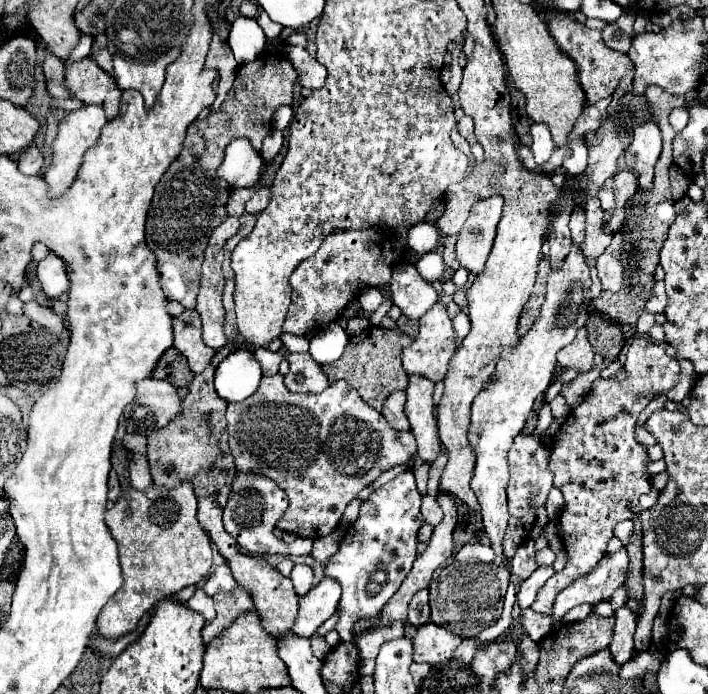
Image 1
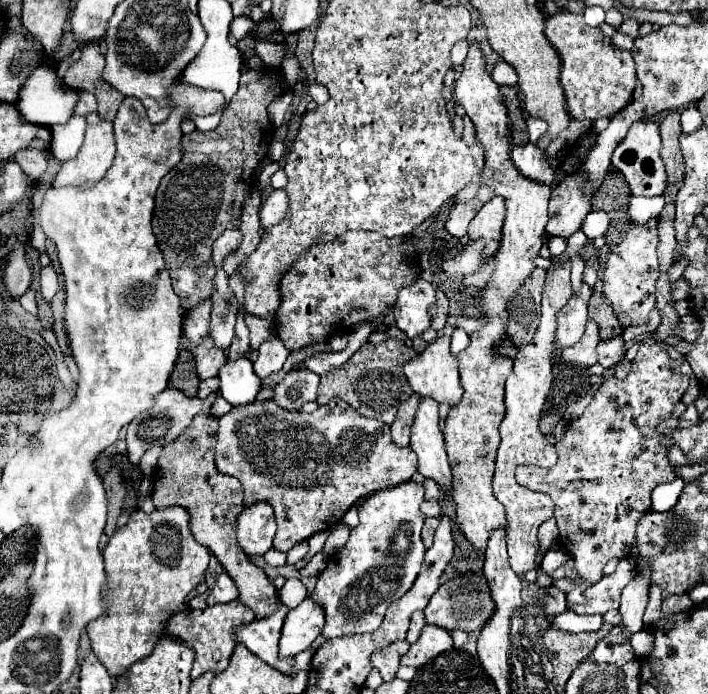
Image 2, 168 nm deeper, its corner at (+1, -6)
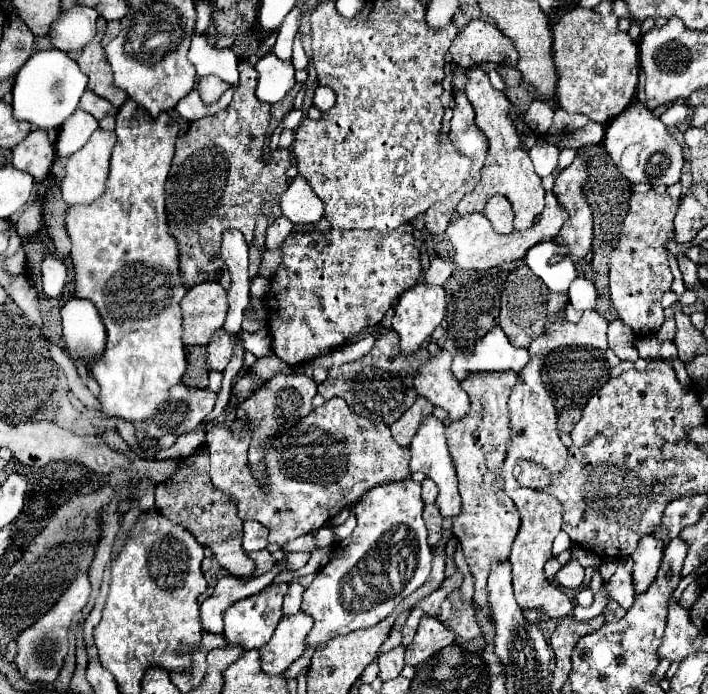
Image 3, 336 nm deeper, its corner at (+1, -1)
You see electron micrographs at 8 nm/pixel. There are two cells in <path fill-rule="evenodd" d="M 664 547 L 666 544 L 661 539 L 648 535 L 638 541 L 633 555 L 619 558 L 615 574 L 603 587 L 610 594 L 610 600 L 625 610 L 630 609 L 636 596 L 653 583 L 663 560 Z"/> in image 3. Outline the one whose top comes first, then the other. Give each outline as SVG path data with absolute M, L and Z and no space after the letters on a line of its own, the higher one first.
M648 535L638 541L637 549L630 555L633 558L633 584L640 595L653 583L663 560L664 547L661 539Z
M619 558L619 566L615 574L607 583L604 583L604 590L610 594L610 600L614 600L623 609L628 610L635 604L636 596L639 594L635 591L633 584L633 558Z

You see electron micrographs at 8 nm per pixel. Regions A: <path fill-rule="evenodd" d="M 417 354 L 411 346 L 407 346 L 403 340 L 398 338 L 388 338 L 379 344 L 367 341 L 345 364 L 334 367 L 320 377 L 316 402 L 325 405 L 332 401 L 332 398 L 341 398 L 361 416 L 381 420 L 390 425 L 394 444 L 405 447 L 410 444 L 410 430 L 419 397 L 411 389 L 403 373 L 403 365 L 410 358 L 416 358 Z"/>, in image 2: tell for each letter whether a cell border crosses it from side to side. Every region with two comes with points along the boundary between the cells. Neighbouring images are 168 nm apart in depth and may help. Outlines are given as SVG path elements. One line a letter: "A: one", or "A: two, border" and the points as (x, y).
A: two, border (414, 393), (397, 407), (394, 420), (390, 425)

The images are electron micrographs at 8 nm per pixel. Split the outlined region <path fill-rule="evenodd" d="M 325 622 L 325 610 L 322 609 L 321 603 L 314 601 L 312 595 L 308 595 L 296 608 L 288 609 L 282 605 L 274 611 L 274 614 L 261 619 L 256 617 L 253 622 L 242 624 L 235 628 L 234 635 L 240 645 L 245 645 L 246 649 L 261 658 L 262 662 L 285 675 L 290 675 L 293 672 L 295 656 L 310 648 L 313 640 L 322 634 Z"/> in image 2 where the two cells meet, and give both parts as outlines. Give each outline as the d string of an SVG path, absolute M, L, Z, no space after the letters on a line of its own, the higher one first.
M312 595L306 596L296 608L290 608L282 626L280 656L295 657L309 649L313 640L322 634L325 622L325 610Z
M282 605L274 614L266 615L265 618L253 619L253 622L244 623L235 628L235 640L240 645L245 645L250 653L256 654L262 662L280 670L285 675L293 672L295 657L281 657L279 643L282 626L289 609Z

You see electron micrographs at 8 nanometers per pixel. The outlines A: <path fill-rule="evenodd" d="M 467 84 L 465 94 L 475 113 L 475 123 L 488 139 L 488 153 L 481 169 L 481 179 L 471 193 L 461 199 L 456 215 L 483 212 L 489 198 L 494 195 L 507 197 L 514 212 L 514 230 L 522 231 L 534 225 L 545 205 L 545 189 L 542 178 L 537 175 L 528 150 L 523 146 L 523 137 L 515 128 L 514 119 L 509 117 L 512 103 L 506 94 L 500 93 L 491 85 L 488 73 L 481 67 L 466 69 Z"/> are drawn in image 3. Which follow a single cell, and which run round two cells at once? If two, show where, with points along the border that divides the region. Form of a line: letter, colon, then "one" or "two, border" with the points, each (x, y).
A: one

